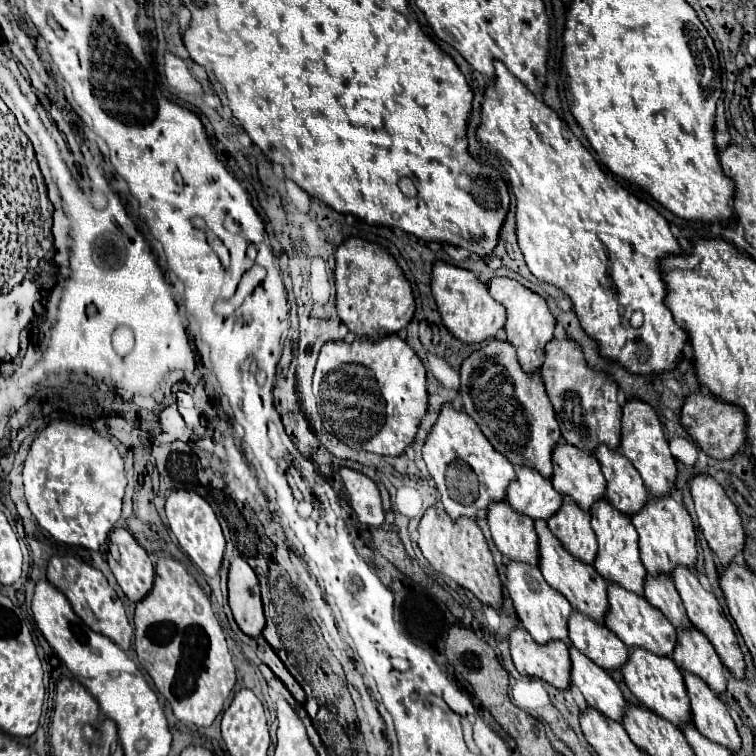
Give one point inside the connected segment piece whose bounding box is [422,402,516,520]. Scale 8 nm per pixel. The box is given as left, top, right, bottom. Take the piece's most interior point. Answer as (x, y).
(454, 435)

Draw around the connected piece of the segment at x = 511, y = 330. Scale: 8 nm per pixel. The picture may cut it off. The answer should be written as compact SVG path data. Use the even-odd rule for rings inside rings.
M494 276L488 282L488 290L490 290L490 296L494 300L498 300L506 308L506 316L508 316L506 324L504 324L506 336L516 346L518 360L520 360L522 368L526 372L538 370L542 366L542 362L544 362L544 346L546 346L548 340L552 340L552 336L554 336L554 324L556 324L554 316L548 310L546 300L540 294L528 290L526 286L522 286L520 282L512 280L512 278Z

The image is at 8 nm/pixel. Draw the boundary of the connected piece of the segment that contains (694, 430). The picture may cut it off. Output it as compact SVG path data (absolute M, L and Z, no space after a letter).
M710 392L690 394L682 406L680 420L686 426L688 434L698 442L698 446L712 458L718 458L718 460L732 458L746 444L746 414L738 406L726 404L724 400L716 398Z

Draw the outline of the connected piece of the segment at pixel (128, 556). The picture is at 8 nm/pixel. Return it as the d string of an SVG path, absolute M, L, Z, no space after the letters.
M126 528L112 530L110 542L120 552L118 566L112 566L116 582L130 600L142 600L152 588L154 580L154 566L148 552L134 540L134 536Z

